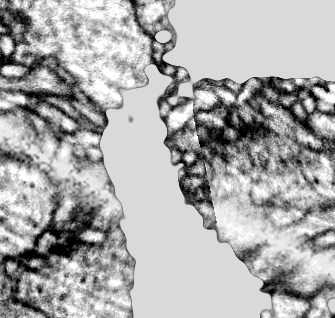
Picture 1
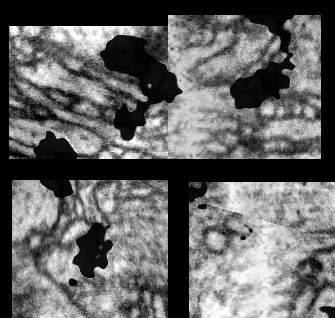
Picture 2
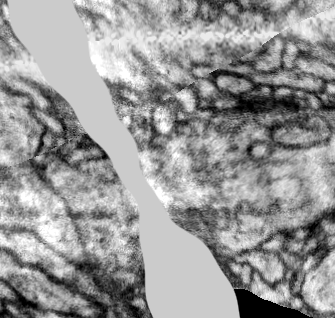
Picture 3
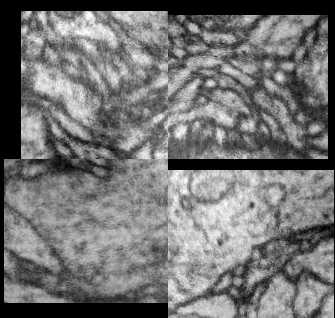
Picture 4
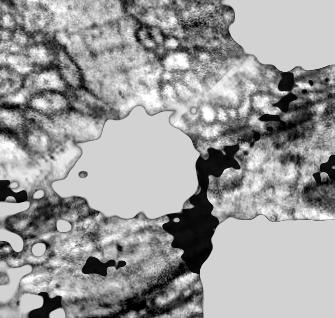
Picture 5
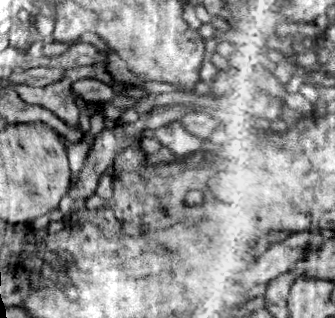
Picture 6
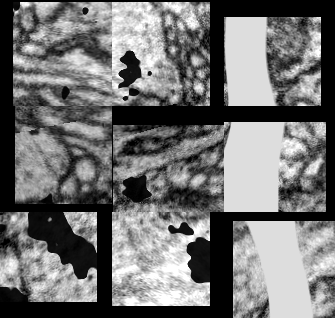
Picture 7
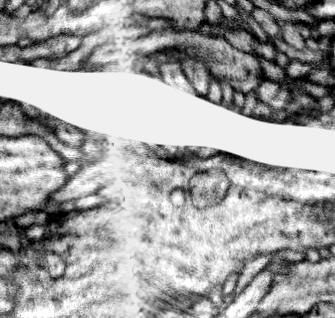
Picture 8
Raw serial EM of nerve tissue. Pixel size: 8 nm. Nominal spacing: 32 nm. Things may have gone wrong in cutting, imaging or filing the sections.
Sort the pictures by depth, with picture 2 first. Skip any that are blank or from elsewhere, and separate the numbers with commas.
2, 3, 4, 7, 1, 6, 8, 5

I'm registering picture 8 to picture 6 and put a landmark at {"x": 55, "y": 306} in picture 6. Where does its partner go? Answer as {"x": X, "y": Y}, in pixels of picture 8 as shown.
{"x": 43, "y": 315}

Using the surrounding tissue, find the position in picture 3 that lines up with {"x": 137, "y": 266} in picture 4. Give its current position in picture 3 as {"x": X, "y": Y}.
{"x": 138, "y": 263}

